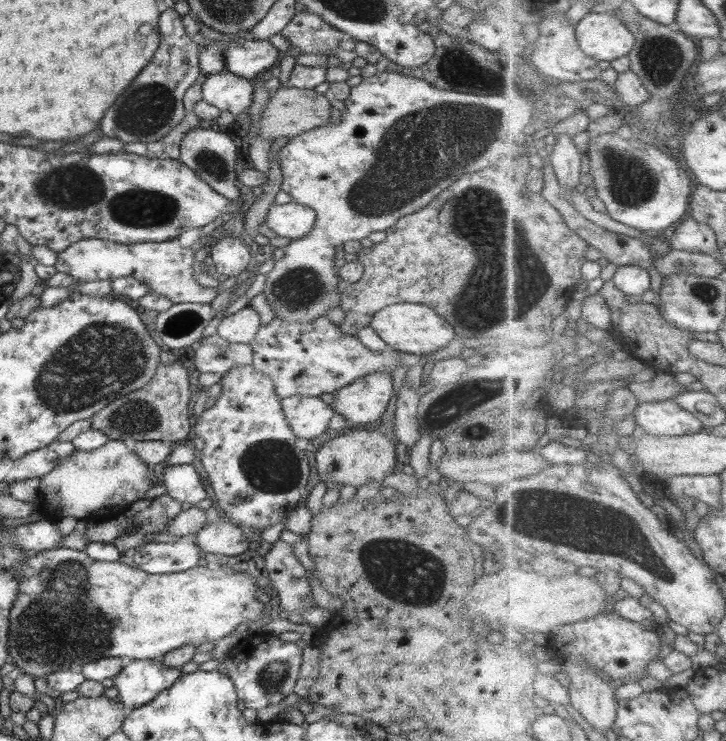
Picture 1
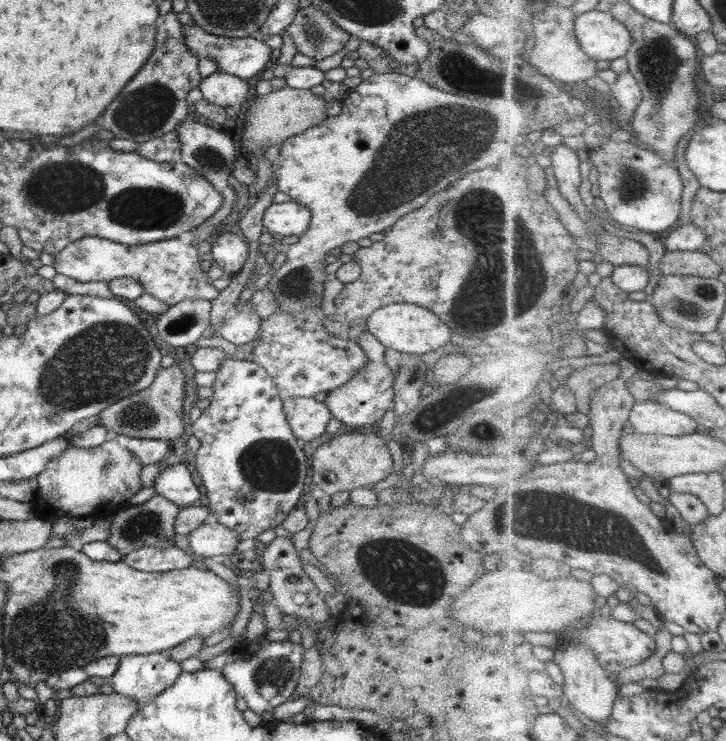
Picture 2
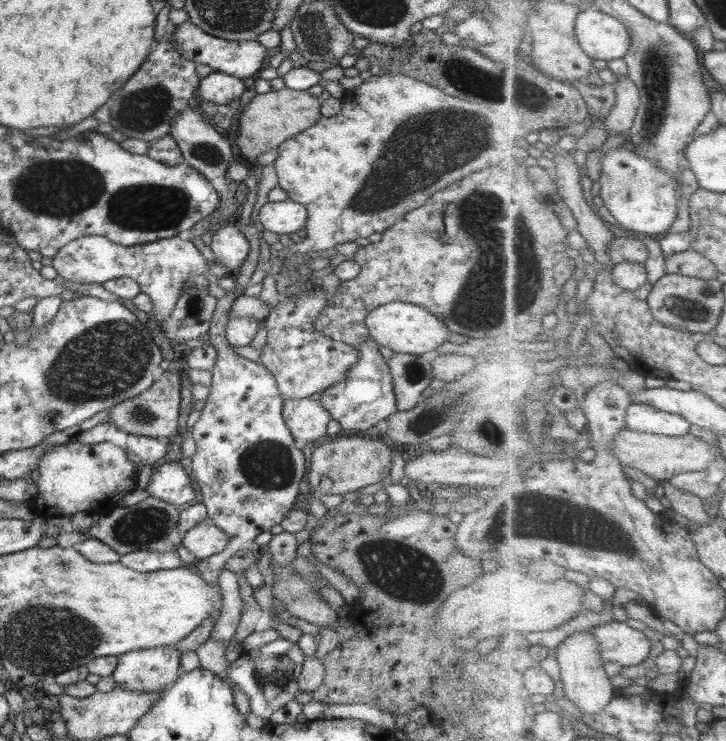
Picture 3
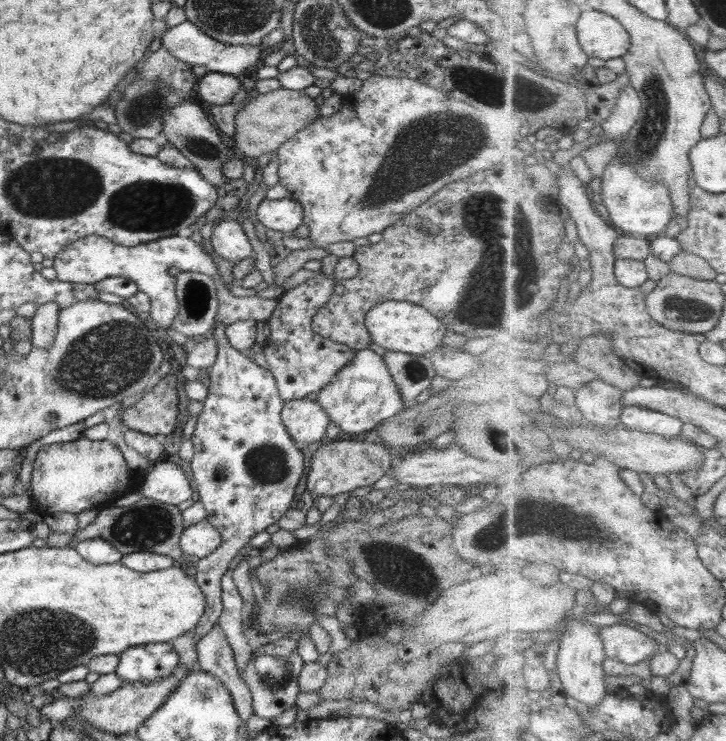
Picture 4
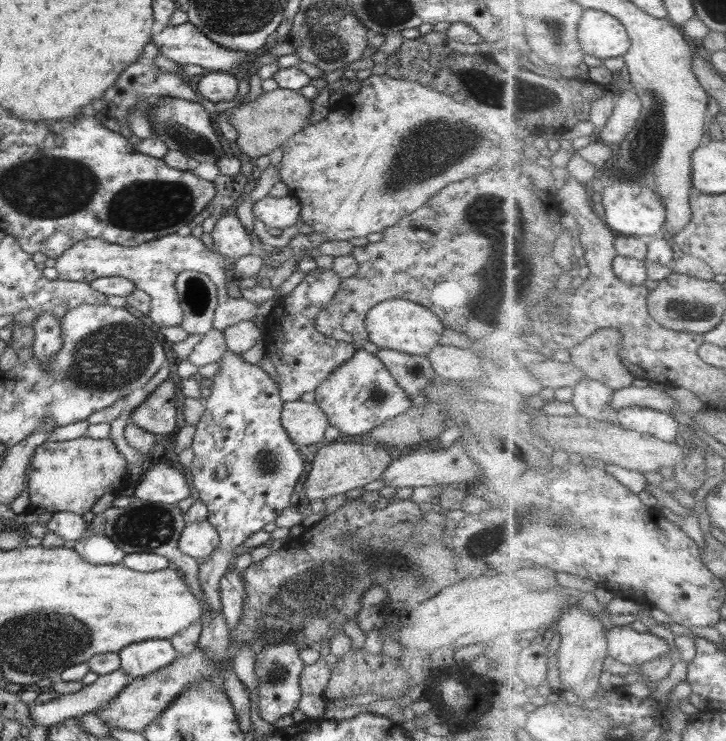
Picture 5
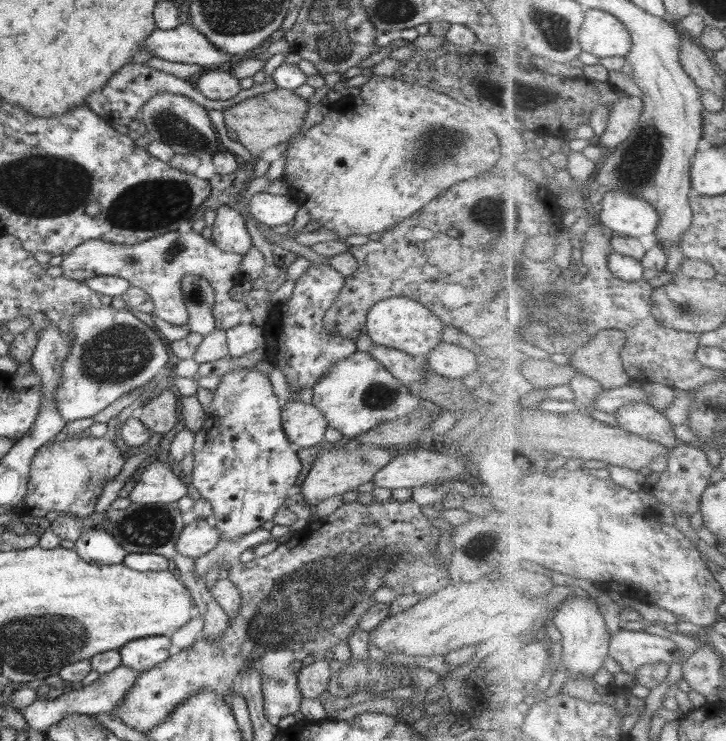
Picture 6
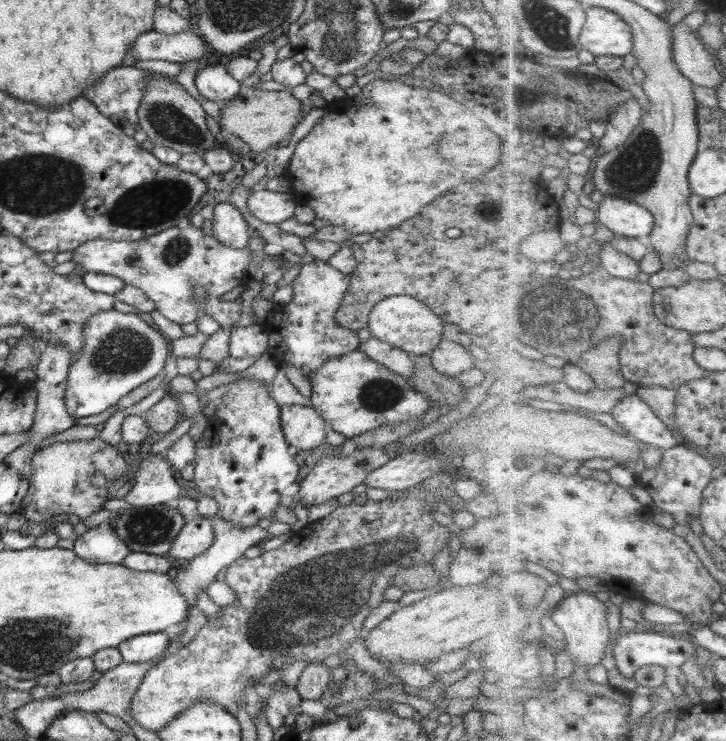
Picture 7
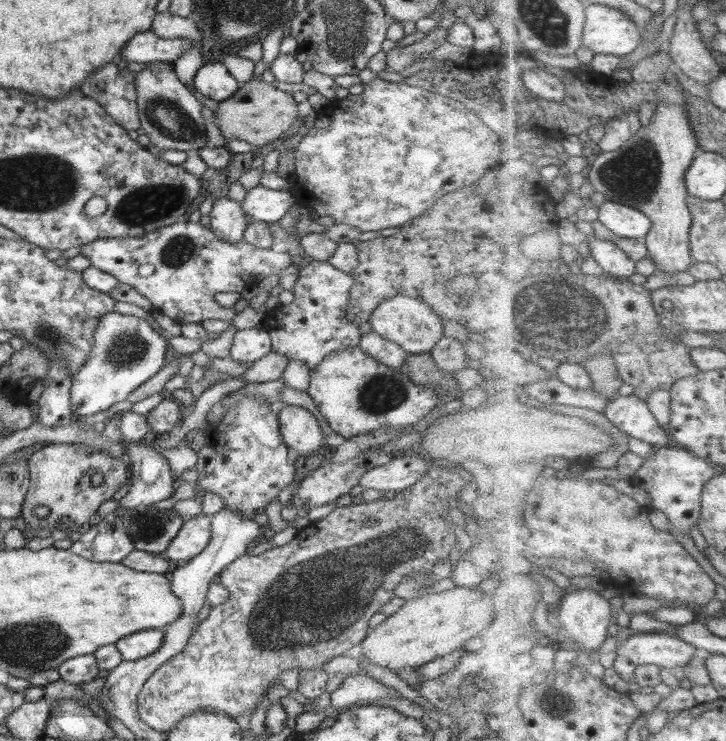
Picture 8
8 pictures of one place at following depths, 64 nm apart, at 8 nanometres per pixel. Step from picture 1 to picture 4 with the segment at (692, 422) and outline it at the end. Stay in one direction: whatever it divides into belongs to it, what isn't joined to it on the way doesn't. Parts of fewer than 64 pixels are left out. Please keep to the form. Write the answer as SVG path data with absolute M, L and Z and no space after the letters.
M630 405L624 408L622 422L630 430L656 433L666 438L682 436L682 430L687 423L680 417L638 405Z

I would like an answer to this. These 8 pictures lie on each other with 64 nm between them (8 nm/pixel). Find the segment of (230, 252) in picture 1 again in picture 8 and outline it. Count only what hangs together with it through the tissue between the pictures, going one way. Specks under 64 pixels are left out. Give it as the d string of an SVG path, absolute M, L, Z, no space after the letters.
M222 197L215 200L210 216L210 229L220 240L238 244L244 240L248 218L240 202Z

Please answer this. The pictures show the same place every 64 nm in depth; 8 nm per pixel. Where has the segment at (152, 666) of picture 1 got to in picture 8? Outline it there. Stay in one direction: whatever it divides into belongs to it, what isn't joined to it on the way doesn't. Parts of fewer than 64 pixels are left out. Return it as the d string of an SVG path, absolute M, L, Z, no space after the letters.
M163 629L140 630L116 640L115 647L123 656L123 660L140 660L154 654L162 646L162 638Z

